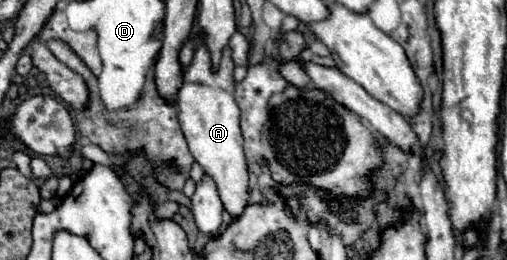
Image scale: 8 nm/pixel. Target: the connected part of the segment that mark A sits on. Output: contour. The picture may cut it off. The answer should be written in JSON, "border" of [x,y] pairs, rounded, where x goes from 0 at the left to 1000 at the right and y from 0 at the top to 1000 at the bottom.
{"border":[[[394,138],[375,254],[359,269],[359,331],[351,338],[343,400],[383,615],[422,685],[442,800],[458,823],[458,838],[469,838],[489,785],[489,623],[477,577],[481,538],[473,515],[473,431],[462,385],[458,277],[462,238],[454,177],[438,200],[438,246],[430,246],[430,277],[422,277],[422,262],[414,262],[414,215],[406,215],[406,185],[398,185]]]}

